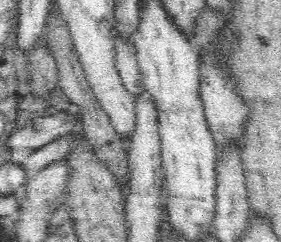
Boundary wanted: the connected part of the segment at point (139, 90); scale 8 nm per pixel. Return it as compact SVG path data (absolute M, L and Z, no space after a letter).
M113 18L111 37L113 37L113 49L115 49L115 69L135 104L139 102L139 96L143 94L144 89L134 42L118 32L116 18Z

